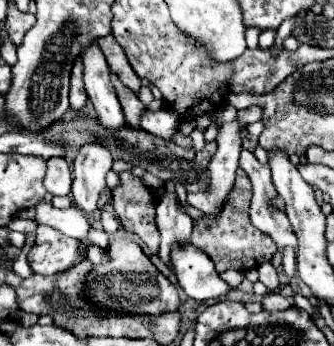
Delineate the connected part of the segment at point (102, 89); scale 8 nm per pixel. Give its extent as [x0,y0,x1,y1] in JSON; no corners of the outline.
[81,43,125,129]

